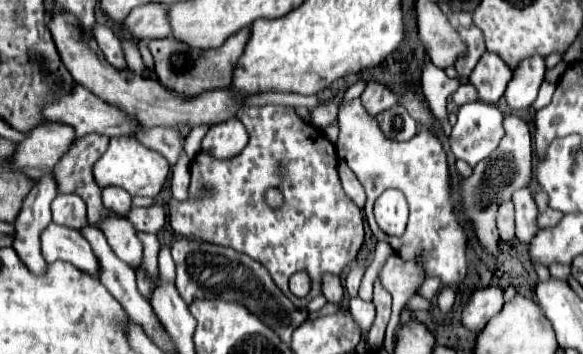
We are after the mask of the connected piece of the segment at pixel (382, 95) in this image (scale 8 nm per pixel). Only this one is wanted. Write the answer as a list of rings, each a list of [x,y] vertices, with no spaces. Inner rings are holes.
[[[368,83],[362,97],[360,97],[364,109],[376,117],[382,111],[388,111],[390,107],[396,105],[396,95],[382,83]]]

